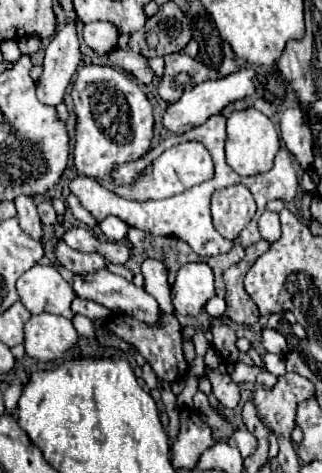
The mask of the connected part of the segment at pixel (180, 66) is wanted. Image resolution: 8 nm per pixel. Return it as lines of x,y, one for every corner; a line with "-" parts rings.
185,52
167,54
165,56
165,74
159,82
159,96
165,102
177,102
185,90
191,90
193,86
215,80
217,74
197,62
195,58
187,56

